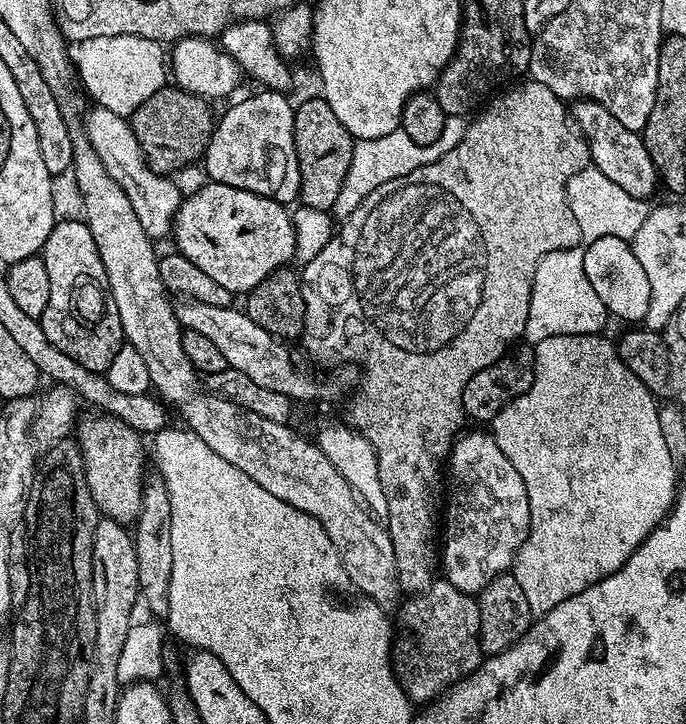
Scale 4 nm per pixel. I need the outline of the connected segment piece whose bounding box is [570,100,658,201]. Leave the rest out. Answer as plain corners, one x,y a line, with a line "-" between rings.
593,100
575,101
571,105
570,115
588,144
591,167
602,170
605,180
614,186
622,186
622,190
634,198
647,201
648,196
655,194
656,184
658,188
656,167
650,158
650,150
646,150
641,133
626,130
626,126
622,126
622,122
618,122
618,118
606,110
606,106

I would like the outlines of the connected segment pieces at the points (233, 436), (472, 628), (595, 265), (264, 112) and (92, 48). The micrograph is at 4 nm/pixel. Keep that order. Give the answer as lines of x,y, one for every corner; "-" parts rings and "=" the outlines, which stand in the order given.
83,130
73,131
72,145
74,158
70,172
76,175
76,188
84,203
82,216
90,234
94,234
94,246
98,246
102,266
106,266
106,278
114,304
118,306
125,341
142,354
152,388
163,401
180,407
180,416
185,420
181,421
188,431
202,438
203,444
210,446
218,458
226,458
229,468
242,470
246,478
254,478
274,498
282,498
294,510
302,510
322,522
331,547
338,550
346,580
348,576
349,582
364,595
361,597
385,610
391,609
391,604
395,605
402,596
391,532
361,504
350,482
338,474
334,462
309,437
307,440
291,432
288,424
270,422
270,418
262,418
262,414
254,414
254,410
246,410
202,387
196,367
186,358
186,350
182,350
180,319
176,317
174,304
168,301
170,296
160,277
160,262
158,252
152,249
152,237
142,230
130,198
106,174
102,158
94,154
=
447,578
433,579
426,591
409,595
407,599
399,605
400,624
412,635
412,645
408,648
408,680
406,676
403,686
413,705
424,706
480,667
480,605
475,595
458,590
=
603,234
592,239
596,240
590,241
584,248
586,278
590,278
590,286
594,286
598,298
602,298
602,302
615,319
617,316
620,320
643,321
652,297
650,278
646,278
646,270
642,270
642,262
638,262
629,241
=
256,90
253,96
232,104
224,113
219,113
216,129
212,132
210,142
202,157
202,165
208,171
207,179
213,184
234,186
238,190
250,190
262,198
288,206
300,194
300,171
298,154
294,146
294,104
288,101
285,93
271,90
=
114,36
90,38
86,42
75,45
70,59
78,73
78,80
84,83
84,88
93,96
95,103
106,110
114,110
114,114
128,118
150,94
157,92
166,84
166,48
150,38
130,38
129,36

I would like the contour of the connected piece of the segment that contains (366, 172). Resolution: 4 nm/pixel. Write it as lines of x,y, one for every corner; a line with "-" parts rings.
398,130
390,134
382,134
382,138
356,140
355,143
360,147
360,152
352,152
350,170
346,170
346,182
342,182
338,202
334,202
332,207
335,219
340,222
347,220
350,214
354,214
354,210
358,210
364,199
374,194
374,190
378,190
378,186
394,178
402,178
430,162
438,162
442,158
440,152
446,154
444,144
436,143
436,148
431,144
419,145
418,142
414,142
414,138
409,140
398,138

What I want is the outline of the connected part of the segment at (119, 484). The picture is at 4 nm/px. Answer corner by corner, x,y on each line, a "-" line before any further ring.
92,414
79,421
74,429
74,439
82,450
82,462
84,463
84,477
86,486
90,486
90,494
96,503
96,511
101,517
109,520
117,520
125,526
131,525
136,519
142,506
142,490
146,479
144,472
144,444
141,433
136,432
122,422
117,416
107,414

